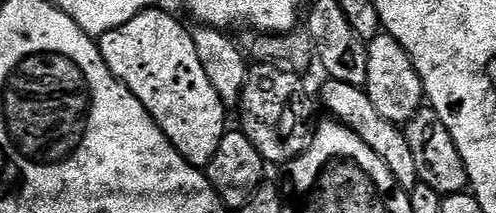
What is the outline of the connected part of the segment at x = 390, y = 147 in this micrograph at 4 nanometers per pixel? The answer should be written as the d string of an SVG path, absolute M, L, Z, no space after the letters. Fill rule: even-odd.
M327 78L324 83L319 90L319 98L317 94L318 105L322 109L324 106L331 113L328 115L334 121L340 122L345 128L352 130L358 138L365 140L365 144L369 144L369 148L373 148L373 152L377 152L377 156L381 156L381 160L385 160L389 172L393 172L397 184L404 190L410 192L414 186L420 185L417 164L413 164L413 152L409 152L409 140L404 127L385 120L385 116L381 116L381 112L377 112L373 100L369 100L364 87L344 84L341 80L332 78Z

